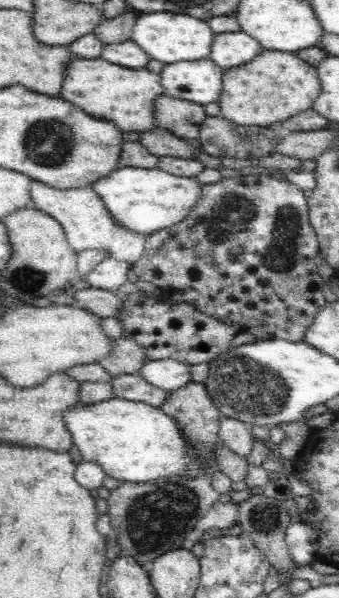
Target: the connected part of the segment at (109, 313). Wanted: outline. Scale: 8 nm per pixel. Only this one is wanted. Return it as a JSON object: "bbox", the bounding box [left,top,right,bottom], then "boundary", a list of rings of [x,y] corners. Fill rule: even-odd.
{"bbox":[74,288,124,318],"boundary":[[[96,288],[78,290],[74,295],[79,306],[95,313],[100,318],[114,317],[122,311],[124,297],[119,293]]]}

